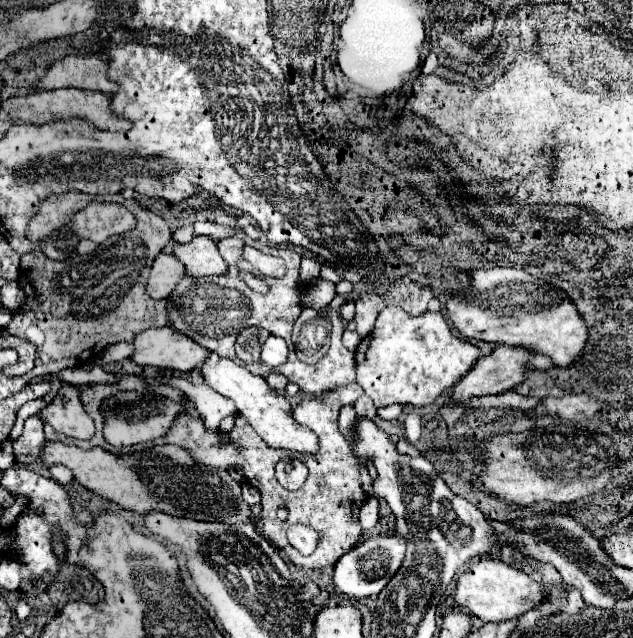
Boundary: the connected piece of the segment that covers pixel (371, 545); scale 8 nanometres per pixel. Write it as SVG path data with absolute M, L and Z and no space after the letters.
M374 536L352 548L352 552L344 554L338 560L338 566L334 566L334 586L338 592L350 596L350 598L368 598L378 596L380 590L390 582L390 578L398 572L402 558L406 552L406 542L400 536Z

